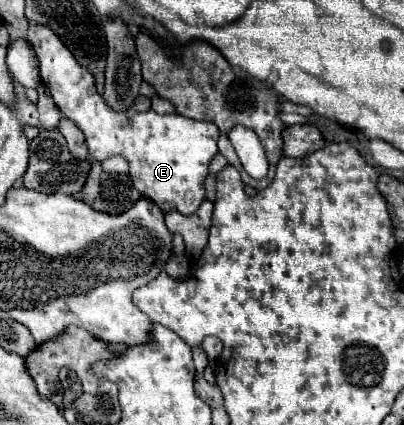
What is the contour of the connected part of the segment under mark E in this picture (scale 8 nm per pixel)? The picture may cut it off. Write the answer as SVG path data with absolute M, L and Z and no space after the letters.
M30 24L26 40L36 52L40 64L40 76L50 90L54 104L64 118L76 122L86 136L90 158L102 162L110 156L122 156L130 164L130 176L134 188L162 208L164 214L178 210L190 216L204 202L204 180L208 176L208 164L216 156L216 142L220 138L214 122L198 122L180 114L160 116L154 110L128 118L124 112L114 112L104 98L96 92L94 76L88 68L82 68L74 54L58 40L58 34L44 24Z

